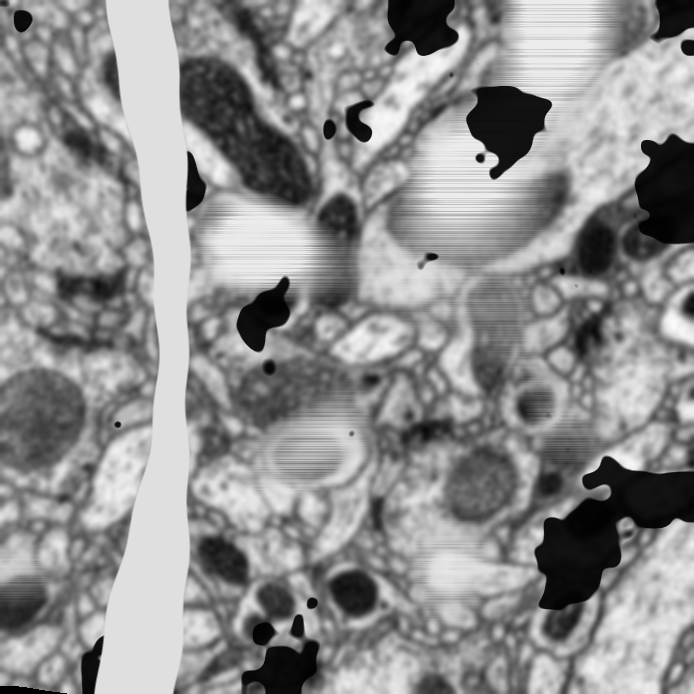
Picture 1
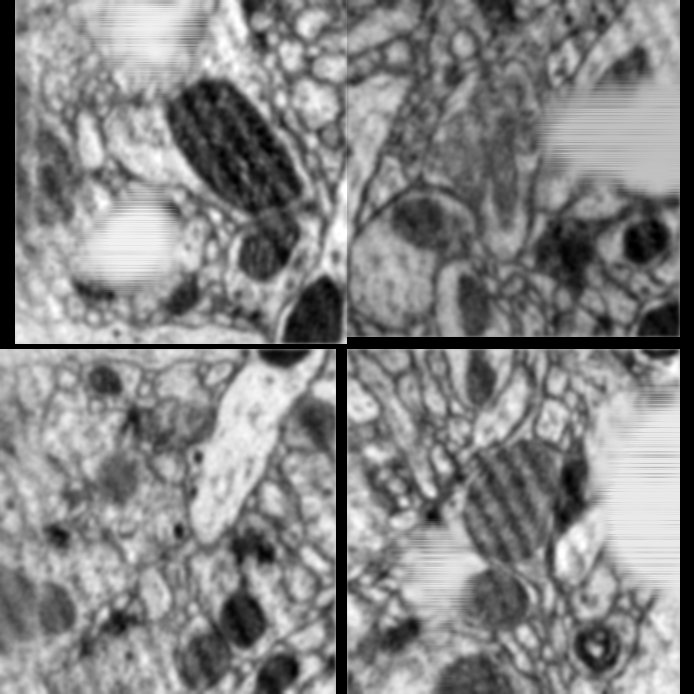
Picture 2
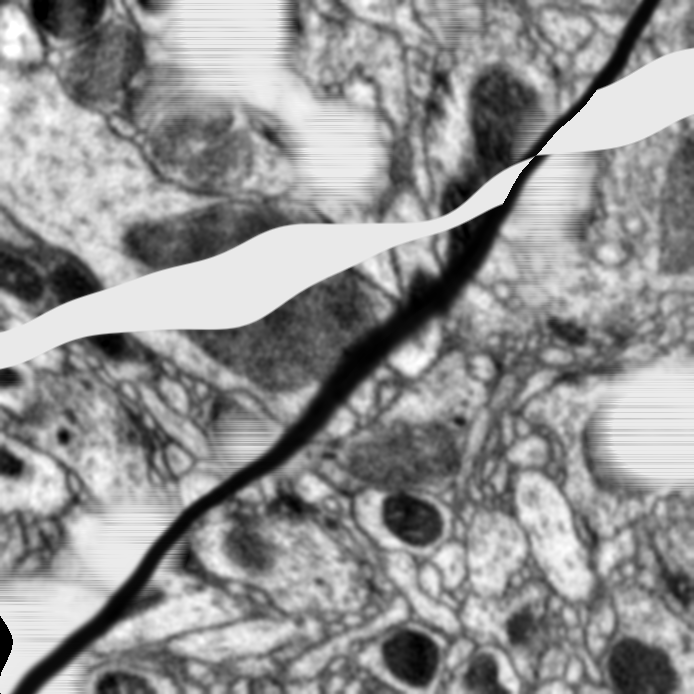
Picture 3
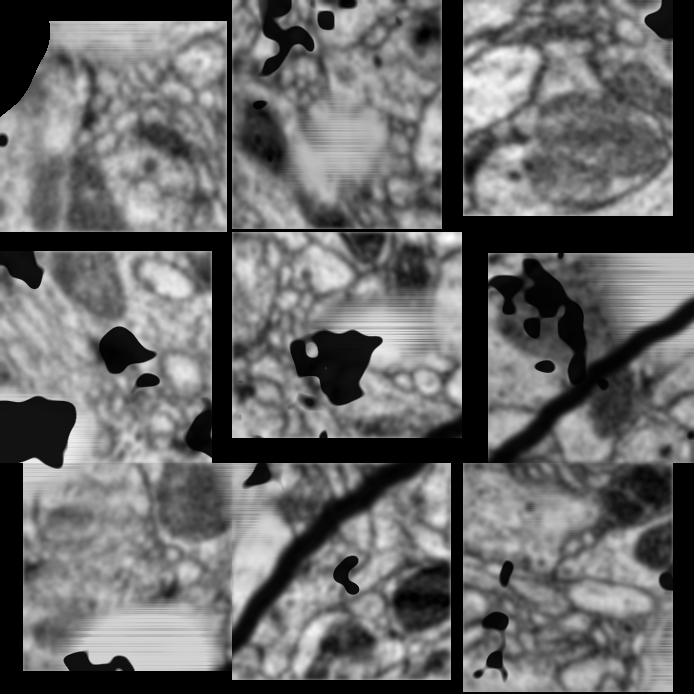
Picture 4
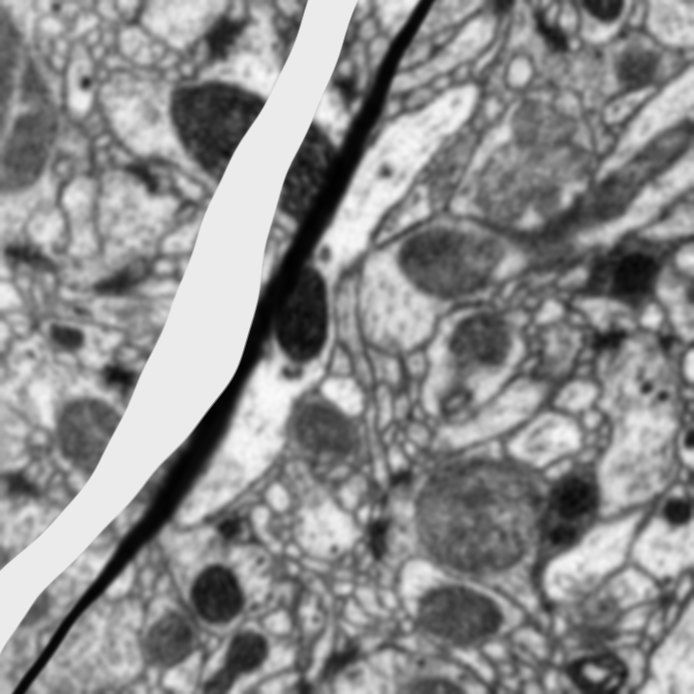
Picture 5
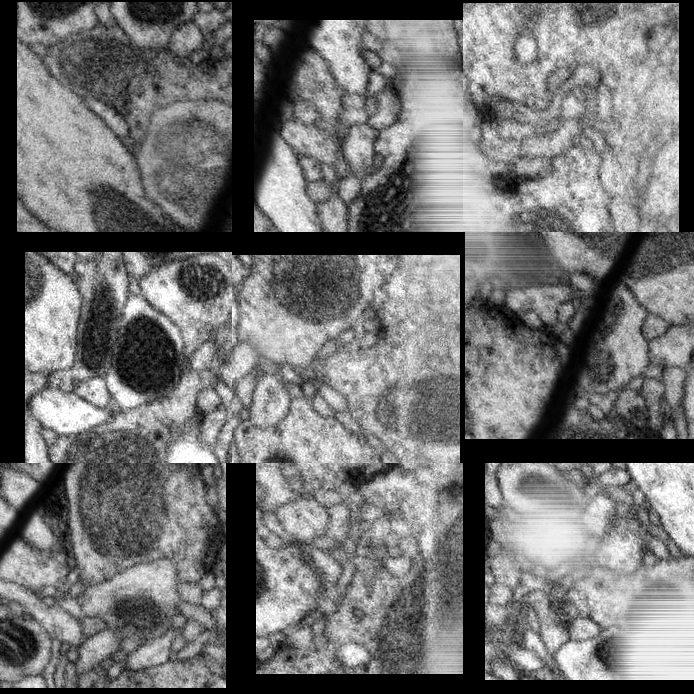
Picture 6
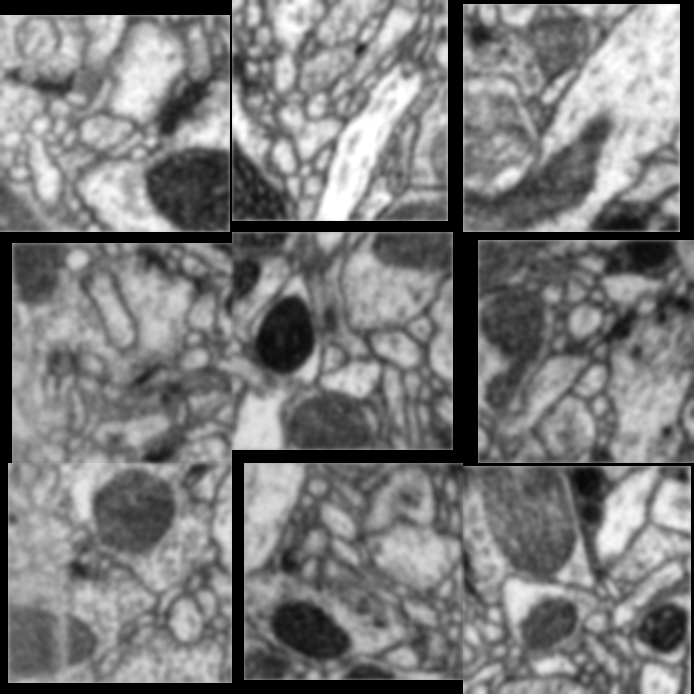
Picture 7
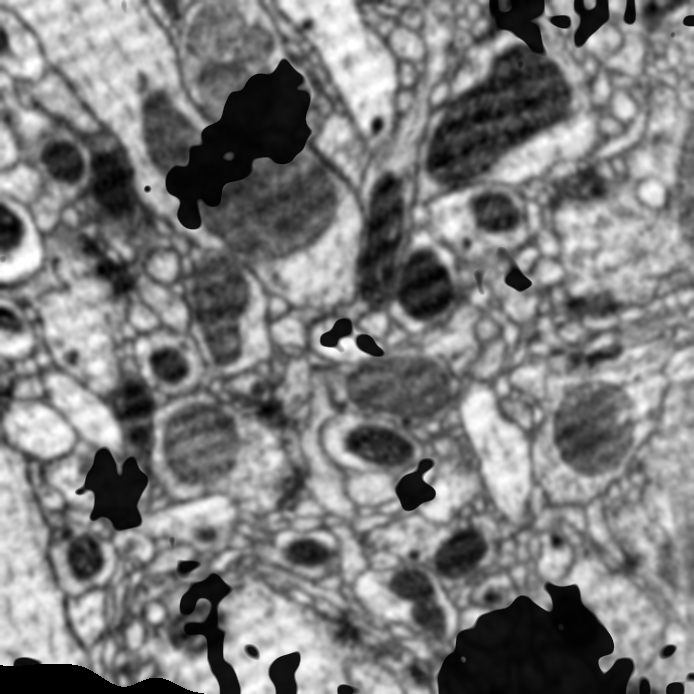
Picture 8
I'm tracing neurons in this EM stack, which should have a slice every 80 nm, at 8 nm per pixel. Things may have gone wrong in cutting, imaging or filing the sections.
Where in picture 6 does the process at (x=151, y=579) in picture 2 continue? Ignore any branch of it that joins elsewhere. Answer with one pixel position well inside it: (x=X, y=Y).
(x=269, y=402)

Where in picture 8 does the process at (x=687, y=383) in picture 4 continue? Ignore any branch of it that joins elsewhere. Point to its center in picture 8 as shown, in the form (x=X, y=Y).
(x=171, y=310)

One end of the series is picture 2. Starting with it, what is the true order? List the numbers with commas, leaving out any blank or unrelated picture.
2, 5, 7, 6, 8, 1, 3, 4

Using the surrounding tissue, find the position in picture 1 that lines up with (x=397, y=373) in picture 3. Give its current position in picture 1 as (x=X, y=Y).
(x=296, y=322)

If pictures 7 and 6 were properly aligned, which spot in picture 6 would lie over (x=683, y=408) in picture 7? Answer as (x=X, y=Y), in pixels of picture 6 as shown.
(x=473, y=407)

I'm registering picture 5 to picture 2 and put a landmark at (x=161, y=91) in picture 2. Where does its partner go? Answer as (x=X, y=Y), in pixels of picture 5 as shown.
(x=171, y=77)

